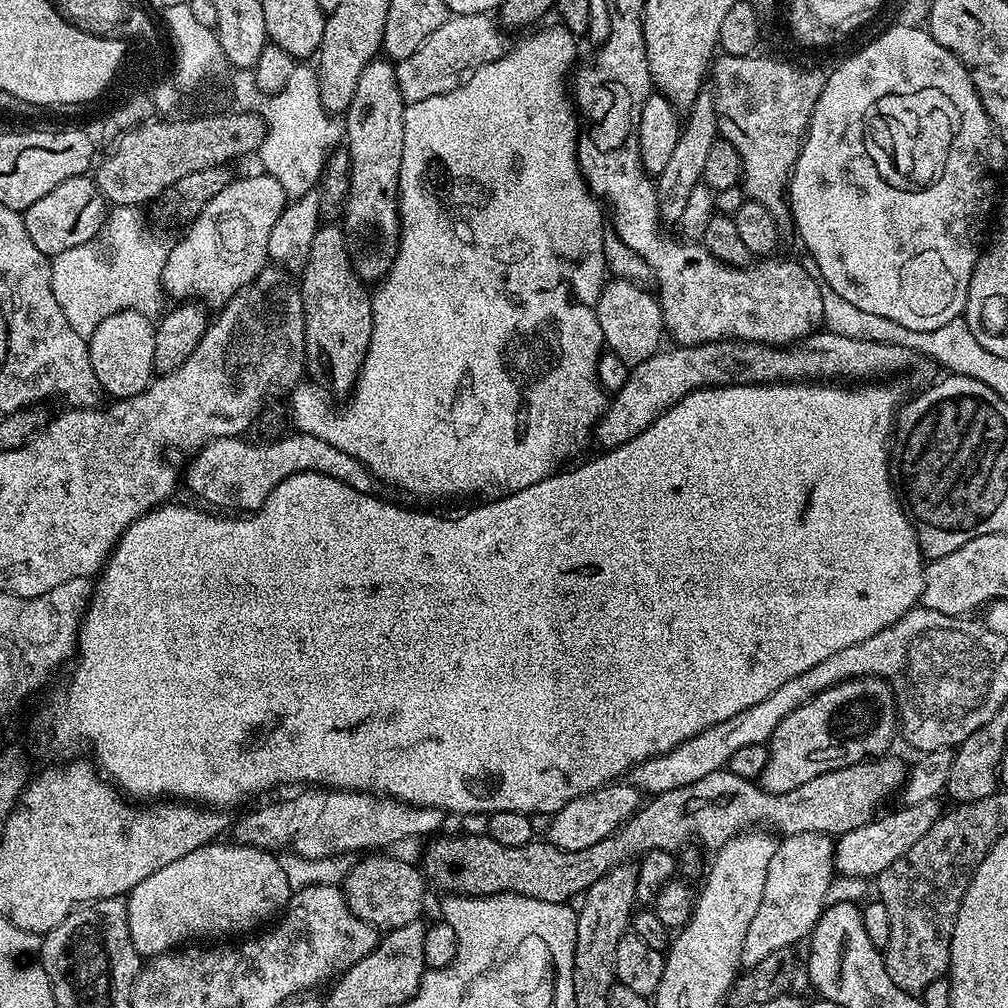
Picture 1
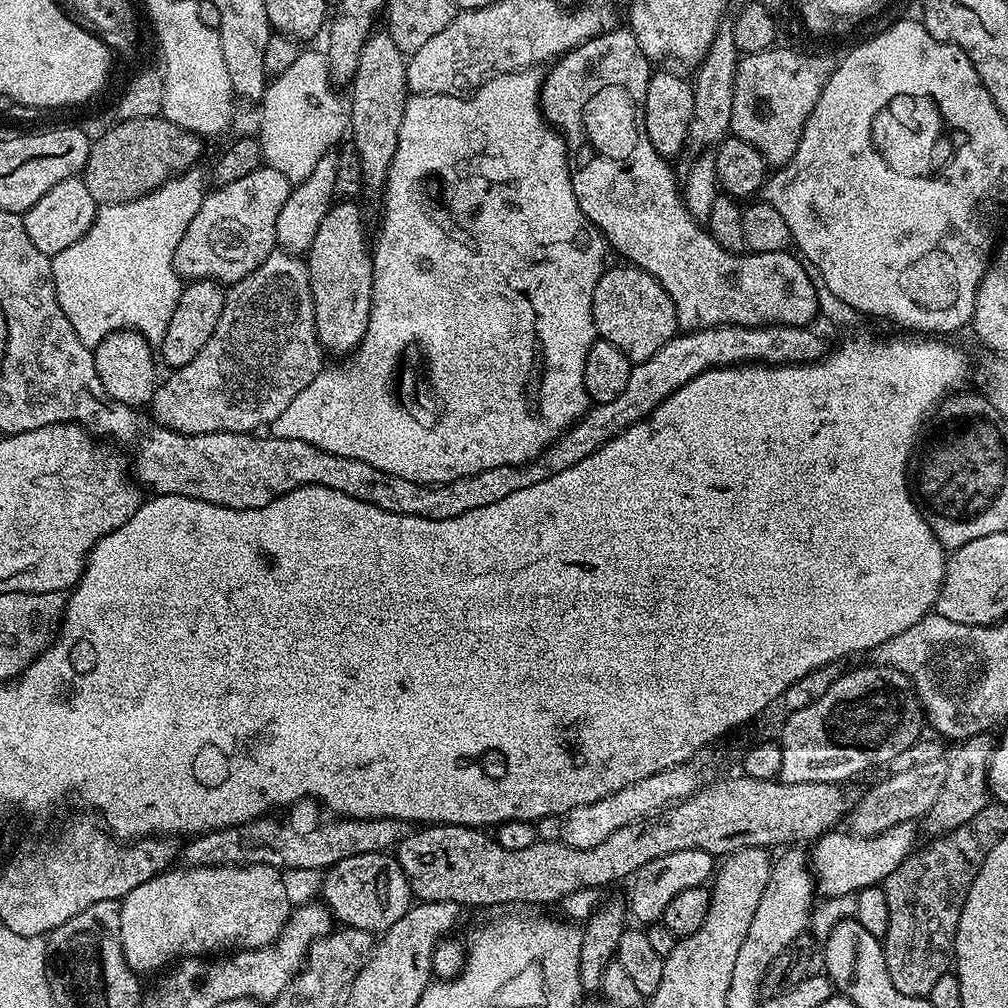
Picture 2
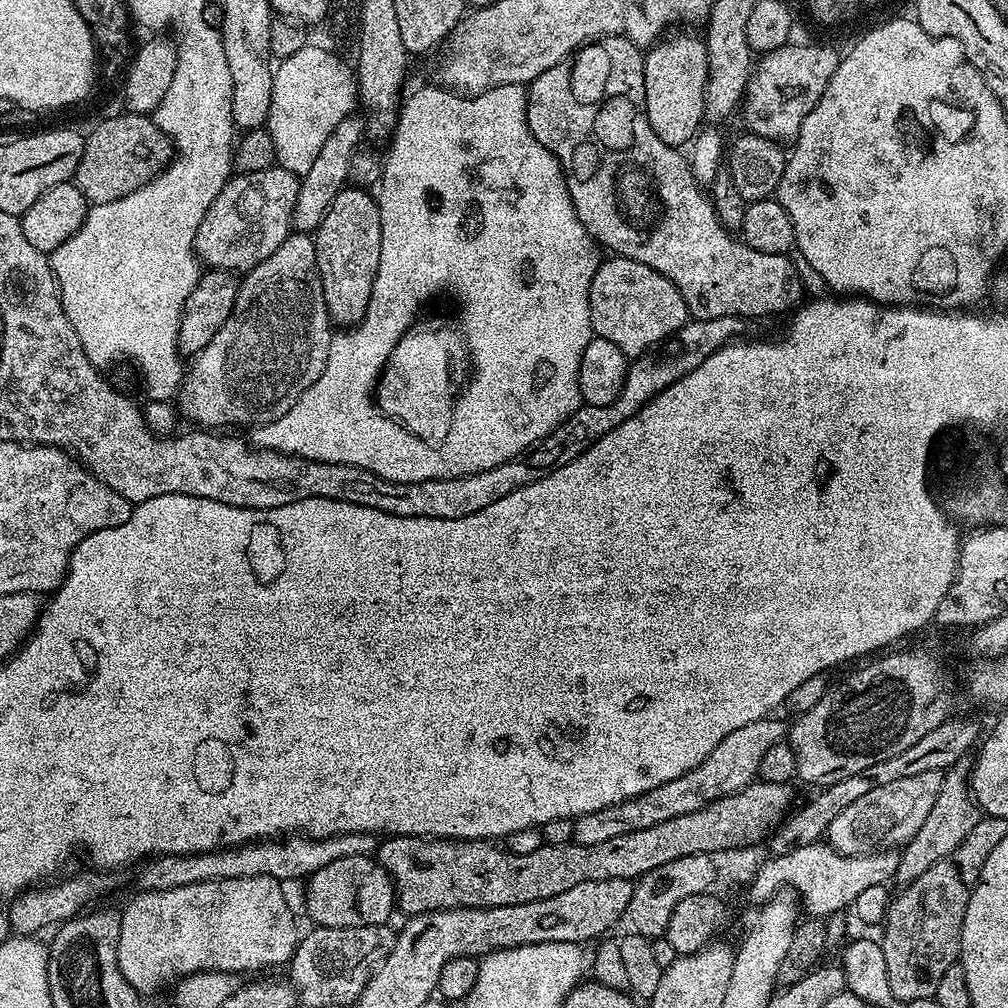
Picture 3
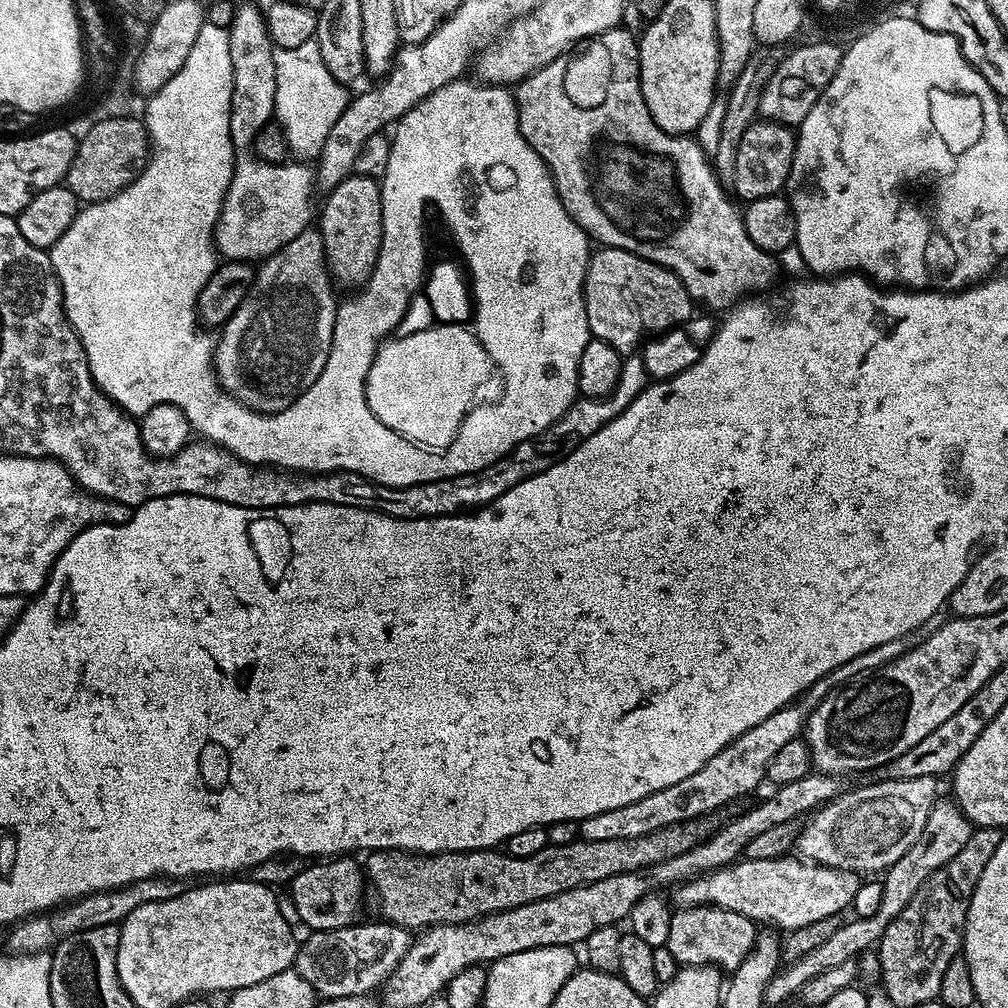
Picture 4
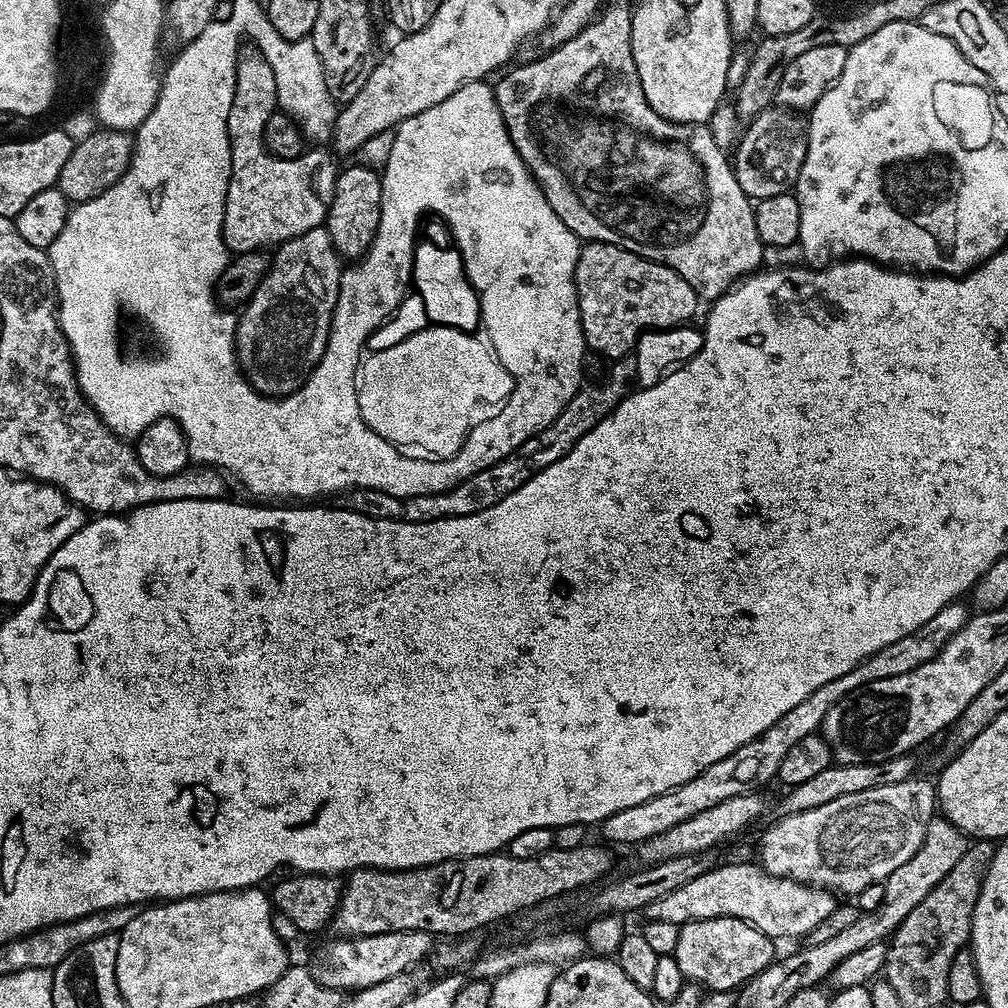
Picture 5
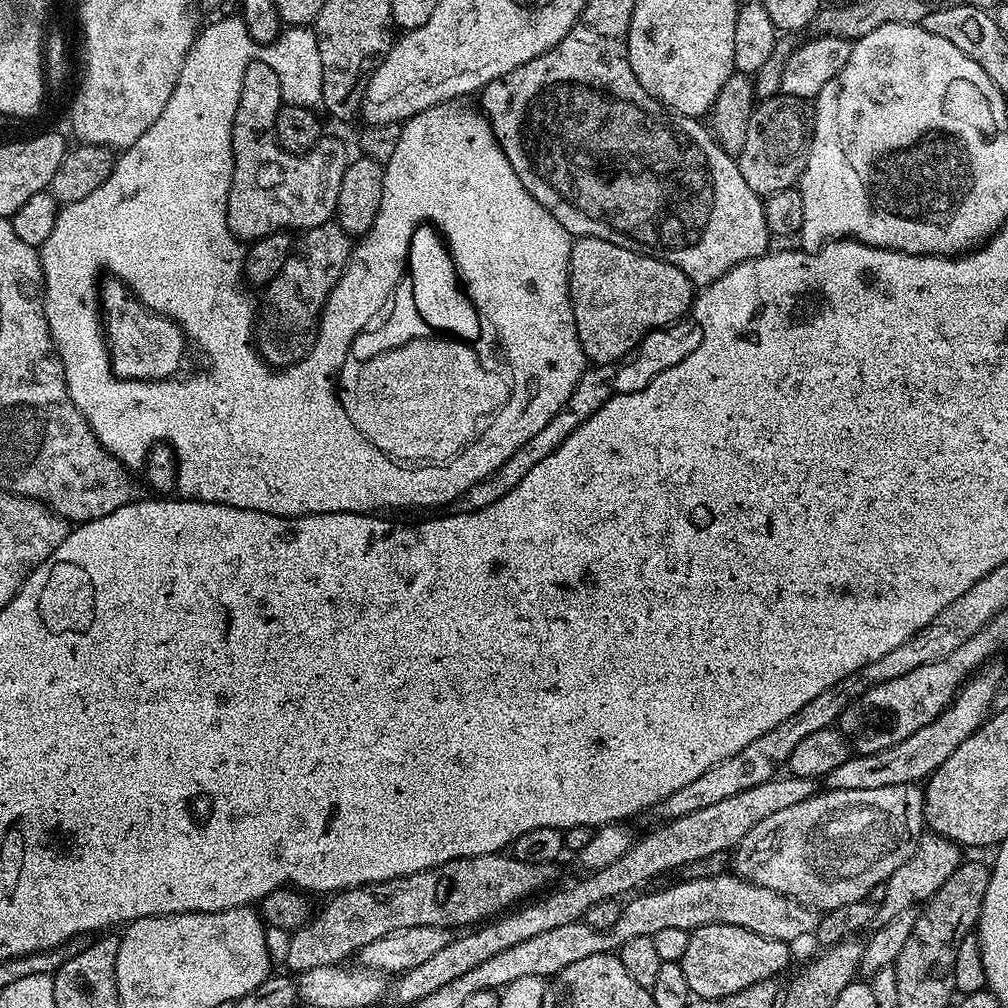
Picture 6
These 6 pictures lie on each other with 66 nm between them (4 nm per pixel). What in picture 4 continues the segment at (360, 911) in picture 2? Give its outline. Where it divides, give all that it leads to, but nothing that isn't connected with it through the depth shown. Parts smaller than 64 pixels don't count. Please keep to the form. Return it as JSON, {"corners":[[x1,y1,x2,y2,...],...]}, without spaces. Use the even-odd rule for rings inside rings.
{"corners":[[328,858,323,862,312,862,309,868,301,867,296,877,290,882,290,899,298,912,299,923,308,927,312,932,338,930,361,919,360,911,364,908,364,888,366,892,366,873,359,863,355,864,352,858]]}

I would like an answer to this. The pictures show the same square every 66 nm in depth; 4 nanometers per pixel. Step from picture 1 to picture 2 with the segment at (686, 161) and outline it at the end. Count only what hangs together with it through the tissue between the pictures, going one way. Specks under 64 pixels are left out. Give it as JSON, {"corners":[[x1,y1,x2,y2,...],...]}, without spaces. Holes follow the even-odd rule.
{"corners":[[724,26,714,34,714,42,710,42,710,50,706,50,704,59,695,69,695,72,697,71,696,80,691,81,694,94,694,114,690,118,687,142,687,147,693,148,693,153,703,153,729,135,732,127,736,63,740,60,741,55,742,53,736,48,731,27]]}

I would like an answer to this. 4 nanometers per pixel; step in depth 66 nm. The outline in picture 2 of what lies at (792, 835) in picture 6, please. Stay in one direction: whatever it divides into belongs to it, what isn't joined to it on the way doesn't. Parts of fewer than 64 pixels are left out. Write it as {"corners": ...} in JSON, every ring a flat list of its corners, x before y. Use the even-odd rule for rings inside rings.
{"corners":[[946,759,925,762,922,766,914,766,911,770,892,772,885,780,880,780,860,801,856,809,851,809,851,831,857,836,877,836,902,822,919,821,934,806,942,791,946,779]]}

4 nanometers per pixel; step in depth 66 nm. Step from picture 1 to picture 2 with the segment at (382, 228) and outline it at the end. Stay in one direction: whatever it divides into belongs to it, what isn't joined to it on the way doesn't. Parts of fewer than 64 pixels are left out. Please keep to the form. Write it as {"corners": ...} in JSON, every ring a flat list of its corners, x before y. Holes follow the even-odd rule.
{"corners":[[387,30,373,31,358,54,358,70,350,81,350,144,362,162,367,187,379,189,387,181,394,154,398,150,398,130,409,98,406,82,406,54,398,50]]}

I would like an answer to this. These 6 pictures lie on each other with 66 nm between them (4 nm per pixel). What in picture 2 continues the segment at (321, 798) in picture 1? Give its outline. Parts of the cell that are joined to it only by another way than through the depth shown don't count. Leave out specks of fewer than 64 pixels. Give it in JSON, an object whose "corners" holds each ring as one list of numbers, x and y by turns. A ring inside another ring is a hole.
{"corners":[[305,798,291,805,283,814,265,814,257,820,237,824,234,828,220,828,189,839,183,845,182,860,188,866,206,868,223,864,247,866,265,864,271,868,287,870,327,870,342,858,354,858,367,852,388,852,408,837,407,820,349,820,328,818,320,824,322,808,315,799]]}

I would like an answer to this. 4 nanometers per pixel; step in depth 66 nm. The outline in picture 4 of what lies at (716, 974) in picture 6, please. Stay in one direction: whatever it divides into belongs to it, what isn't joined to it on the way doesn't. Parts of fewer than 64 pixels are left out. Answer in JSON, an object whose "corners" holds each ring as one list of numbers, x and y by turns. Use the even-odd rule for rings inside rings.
{"corners":[[713,904,693,908,677,907,670,918,670,936,667,947,681,966,713,965,731,974,756,945,757,925,734,910,722,910]]}

